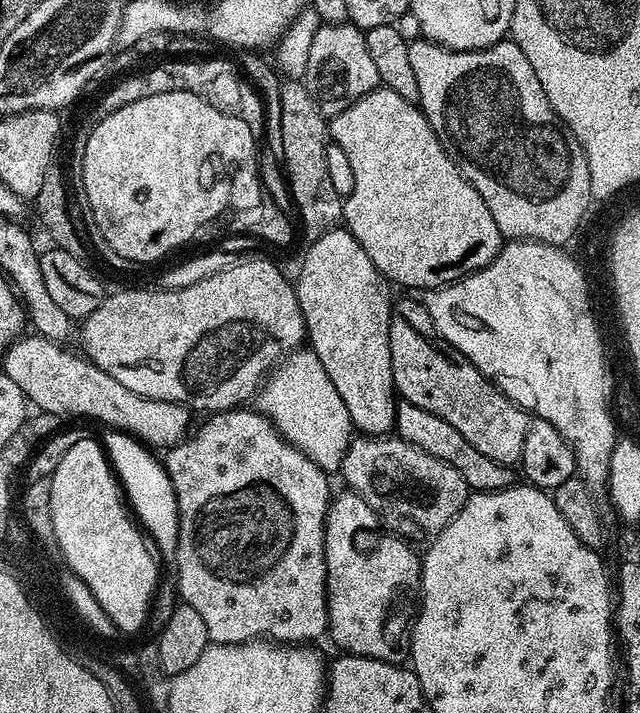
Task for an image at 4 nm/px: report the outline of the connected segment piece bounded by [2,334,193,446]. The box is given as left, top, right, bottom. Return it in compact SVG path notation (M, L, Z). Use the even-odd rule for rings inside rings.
M21 335L2 353L2 371L21 388L22 394L26 394L39 411L61 417L85 416L88 420L105 424L105 429L123 430L148 446L179 444L189 435L188 423L193 413L185 405L165 400L147 400L145 396L134 394L126 390L122 382L114 382L106 370L91 360L80 354L75 356L66 349L44 336Z

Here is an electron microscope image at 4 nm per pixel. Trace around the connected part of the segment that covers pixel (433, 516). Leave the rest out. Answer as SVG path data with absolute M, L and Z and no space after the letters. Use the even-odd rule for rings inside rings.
M395 434L386 436L357 435L348 443L338 469L349 489L372 505L373 509L393 512L413 520L422 531L435 534L443 530L468 501L470 489L466 478L442 458L418 450Z

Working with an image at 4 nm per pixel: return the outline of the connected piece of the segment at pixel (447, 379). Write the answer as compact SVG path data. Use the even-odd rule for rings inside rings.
M416 300L395 301L390 322L390 362L394 370L394 382L397 393L414 406L422 406L422 410L430 410L430 414L438 414L438 418L446 418L470 446L475 446L486 458L494 458L494 462L509 466L519 465L522 454L522 442L526 442L526 426L530 416L519 404L512 401L497 384L487 380L473 364L463 356L434 326L430 314L423 303Z

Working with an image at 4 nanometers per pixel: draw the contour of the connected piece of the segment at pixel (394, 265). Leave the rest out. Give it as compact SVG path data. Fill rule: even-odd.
M378 86L370 94L358 98L358 102L354 102L346 110L331 117L327 121L327 126L331 143L335 147L337 144L344 151L344 156L348 159L348 168L352 171L352 193L349 196L347 193L344 200L343 223L362 246L362 250L366 250L366 254L370 254L370 262L374 262L374 266L384 275L385 280L393 285L405 284L408 288L420 288L419 290L441 288L443 284L452 284L455 280L469 276L471 272L482 270L500 253L502 237L498 230L498 222L494 222L486 202L482 202L482 194L478 194L478 190L474 190L474 186L462 175L458 165L449 158L448 151L440 144L430 122L417 105L406 102L406 98L398 98L398 94L394 94L394 90Z

